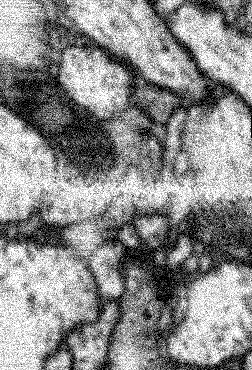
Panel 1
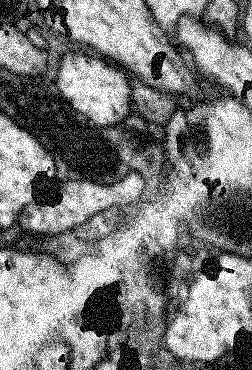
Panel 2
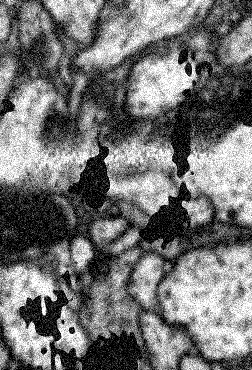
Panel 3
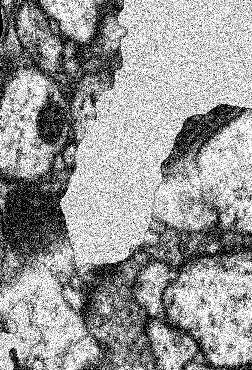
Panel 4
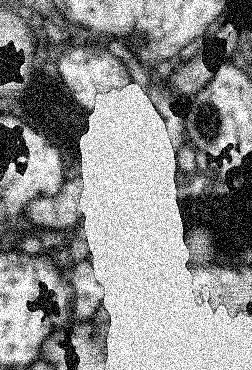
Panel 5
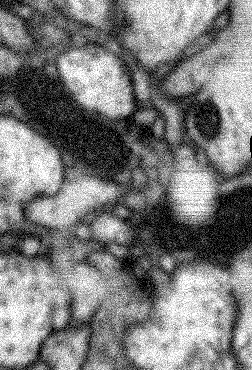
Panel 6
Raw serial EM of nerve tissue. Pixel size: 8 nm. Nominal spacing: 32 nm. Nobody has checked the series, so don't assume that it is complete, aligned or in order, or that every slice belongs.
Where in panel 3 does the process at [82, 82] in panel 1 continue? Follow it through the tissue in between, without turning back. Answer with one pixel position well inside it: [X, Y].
[157, 83]

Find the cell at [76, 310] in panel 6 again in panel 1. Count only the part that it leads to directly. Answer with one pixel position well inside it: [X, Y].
[107, 262]

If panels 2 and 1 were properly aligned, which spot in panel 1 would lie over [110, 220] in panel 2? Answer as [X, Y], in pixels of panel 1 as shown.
[127, 209]

